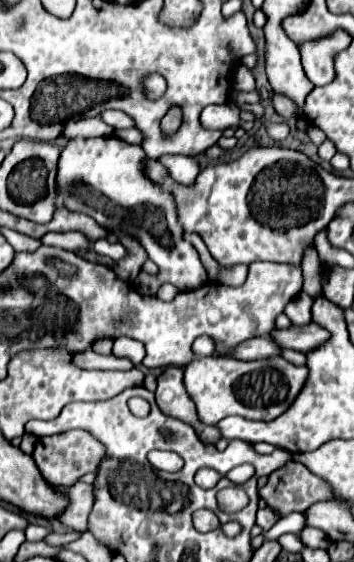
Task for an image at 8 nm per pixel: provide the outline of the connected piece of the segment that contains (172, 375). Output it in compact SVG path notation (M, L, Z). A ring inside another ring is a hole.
M167 368L165 374L157 378L155 400L164 414L187 420L187 408L193 416L193 400L183 386L183 368Z

